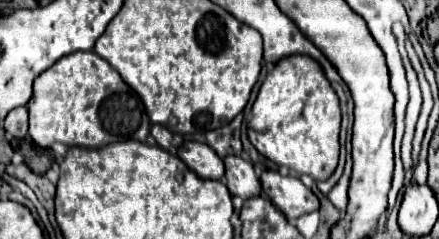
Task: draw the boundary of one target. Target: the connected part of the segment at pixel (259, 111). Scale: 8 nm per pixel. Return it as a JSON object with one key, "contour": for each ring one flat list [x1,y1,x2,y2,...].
{"contour":[[290,55,280,59,260,85,258,97,252,107,252,119,248,123,248,137,252,145,270,161,286,165,296,173,308,173,314,181,328,179,338,165,338,133,340,133,340,101,330,81,326,79,318,61,308,55]]}

